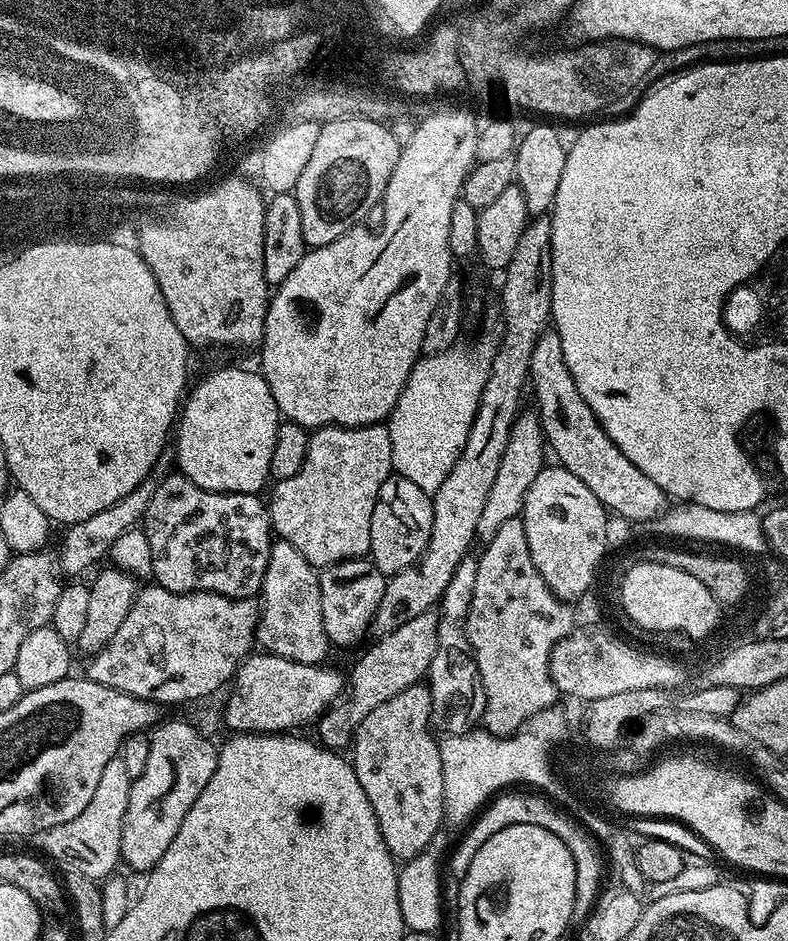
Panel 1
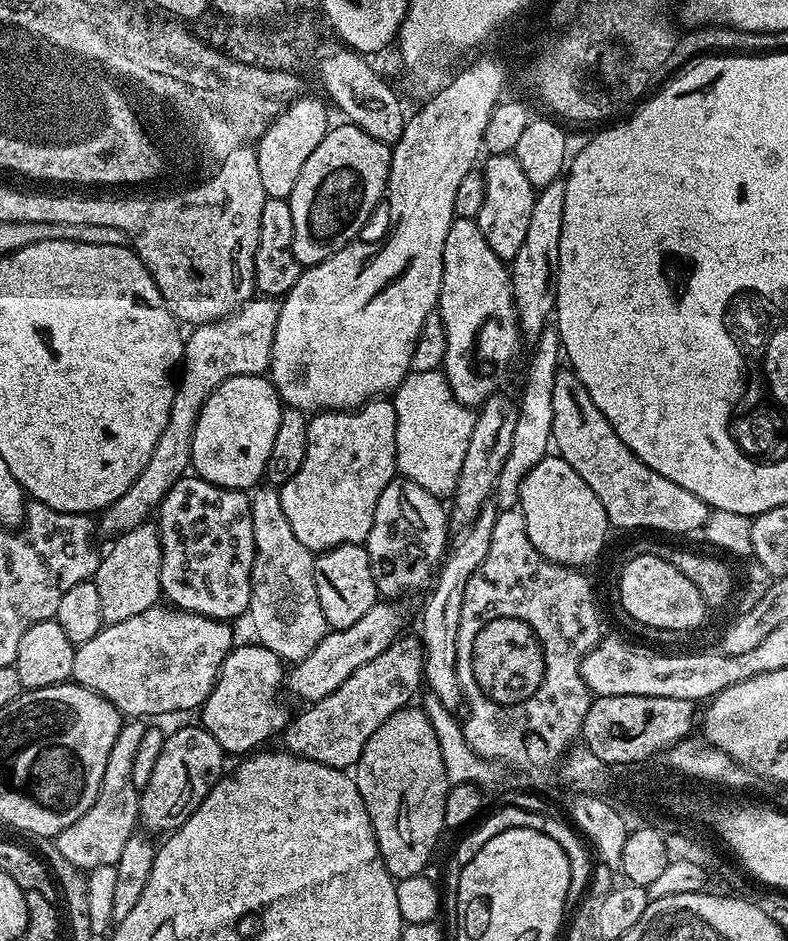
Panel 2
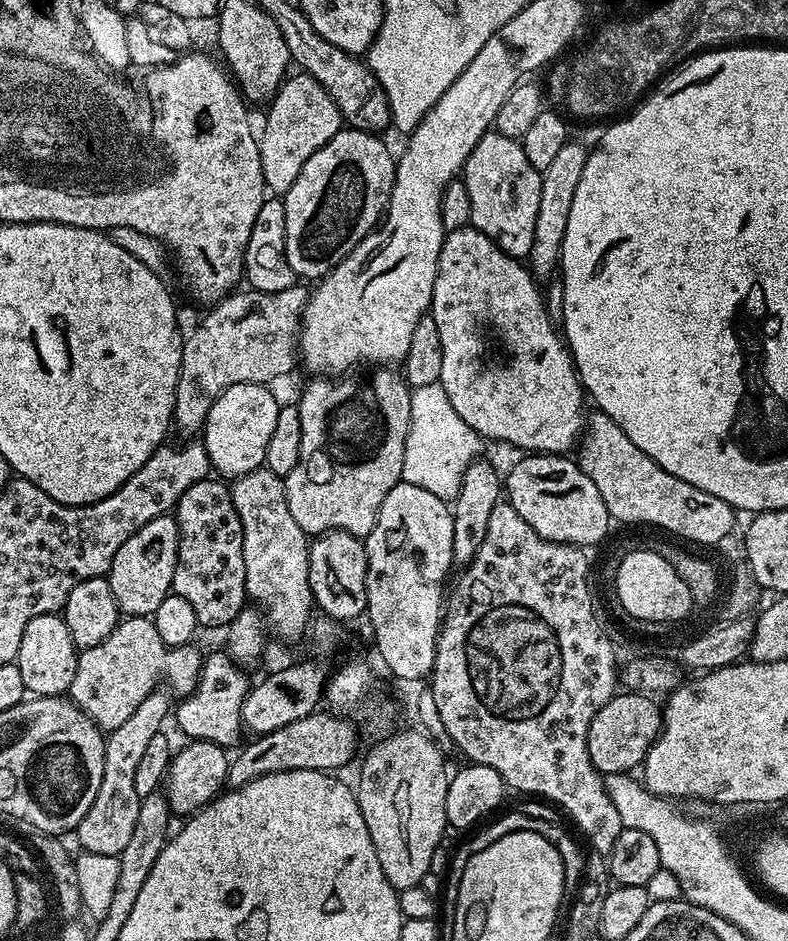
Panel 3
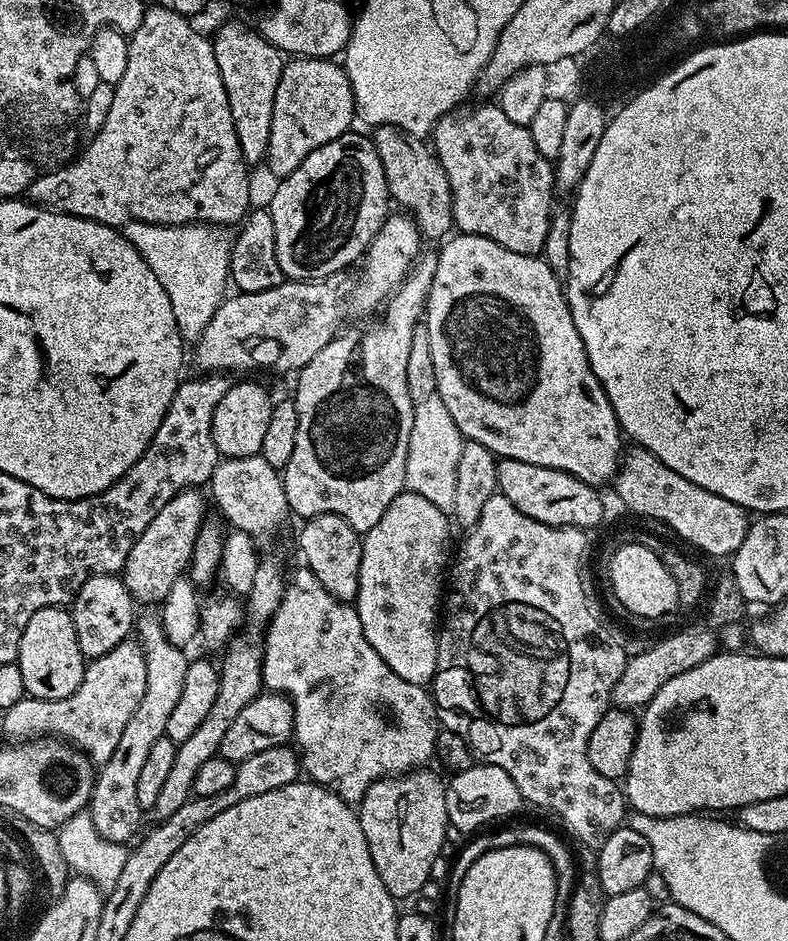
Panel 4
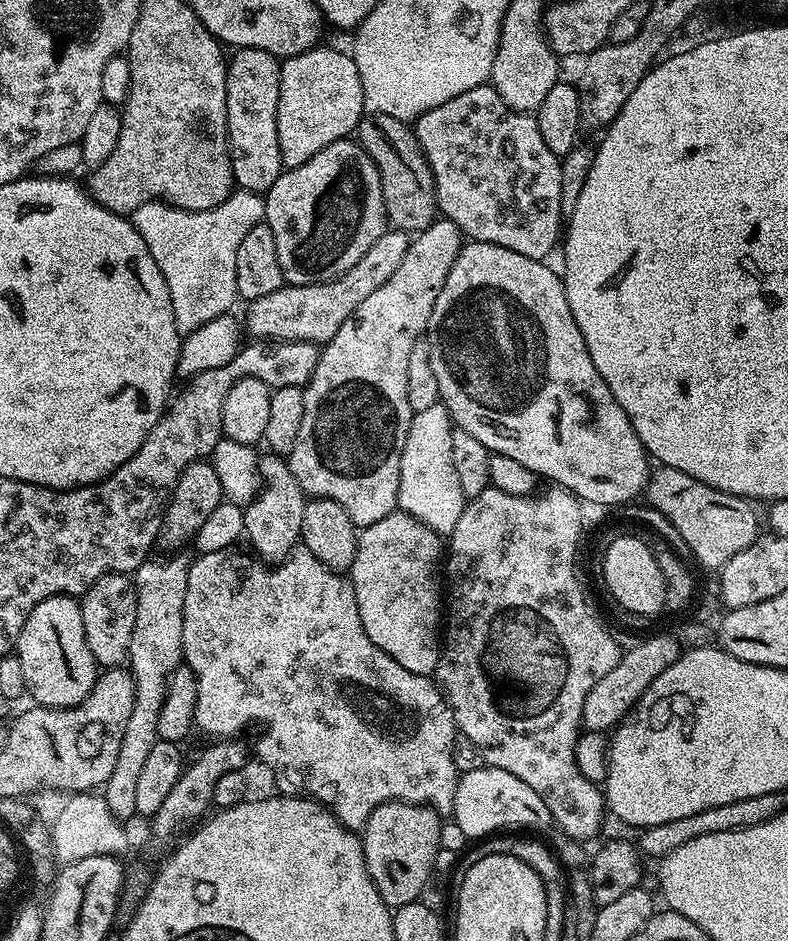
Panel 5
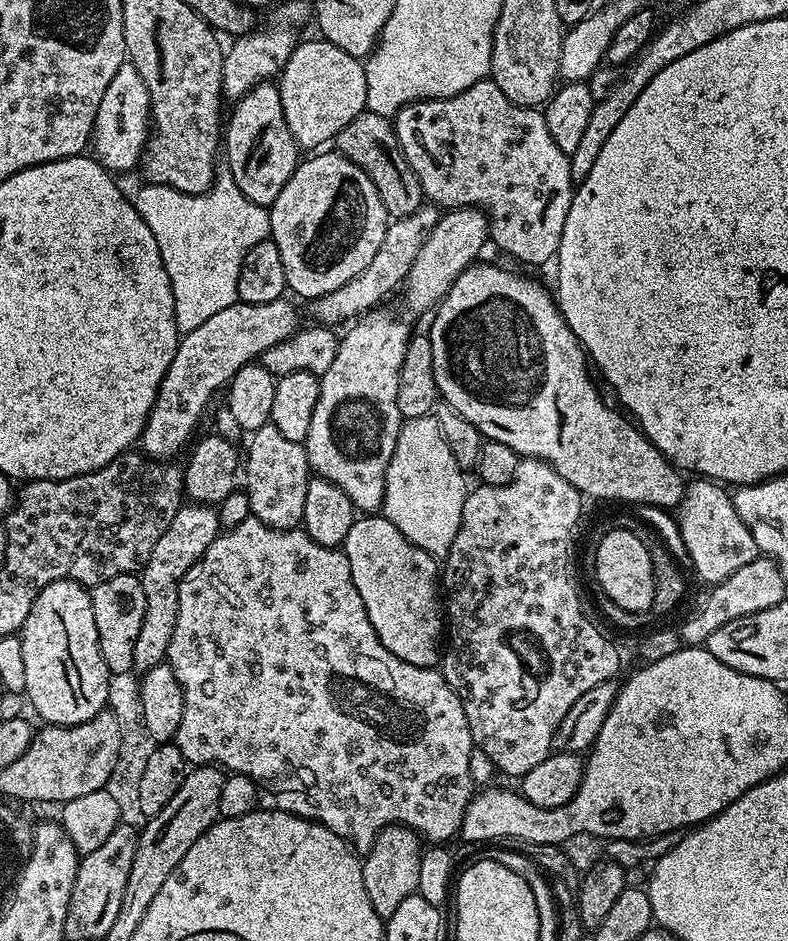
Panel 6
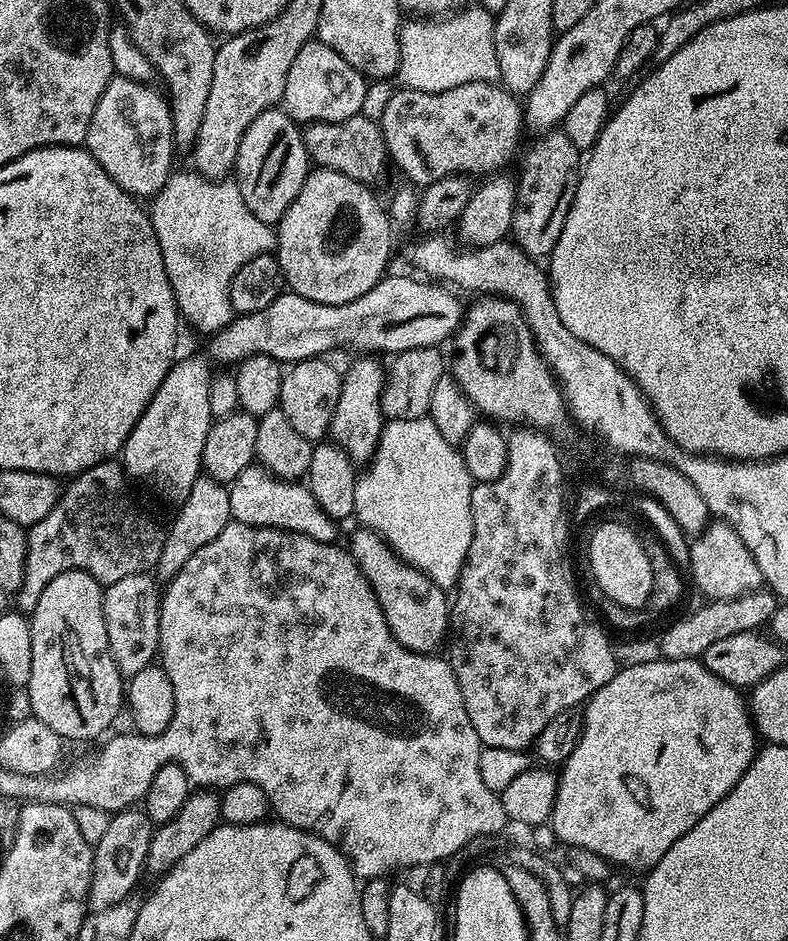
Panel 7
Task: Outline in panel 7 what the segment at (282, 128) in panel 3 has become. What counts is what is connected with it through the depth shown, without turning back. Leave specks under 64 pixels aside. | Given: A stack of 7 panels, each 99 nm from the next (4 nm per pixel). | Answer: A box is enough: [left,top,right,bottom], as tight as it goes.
[282,38,367,126]

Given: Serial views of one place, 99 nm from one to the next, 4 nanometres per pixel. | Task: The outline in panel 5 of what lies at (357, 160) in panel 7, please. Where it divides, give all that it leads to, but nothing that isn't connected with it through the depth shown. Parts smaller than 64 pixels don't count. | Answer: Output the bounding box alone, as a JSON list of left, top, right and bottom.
[354,112,438,234]

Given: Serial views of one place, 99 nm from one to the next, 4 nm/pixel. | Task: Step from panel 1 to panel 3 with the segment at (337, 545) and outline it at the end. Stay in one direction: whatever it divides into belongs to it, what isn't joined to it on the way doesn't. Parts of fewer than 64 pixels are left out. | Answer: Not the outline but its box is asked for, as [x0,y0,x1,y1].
[283,370,412,538]

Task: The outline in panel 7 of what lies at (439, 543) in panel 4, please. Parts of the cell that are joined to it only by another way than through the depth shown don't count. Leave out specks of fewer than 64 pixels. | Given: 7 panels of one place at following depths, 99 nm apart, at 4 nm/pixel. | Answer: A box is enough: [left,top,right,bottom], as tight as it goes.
[350,526,450,653]

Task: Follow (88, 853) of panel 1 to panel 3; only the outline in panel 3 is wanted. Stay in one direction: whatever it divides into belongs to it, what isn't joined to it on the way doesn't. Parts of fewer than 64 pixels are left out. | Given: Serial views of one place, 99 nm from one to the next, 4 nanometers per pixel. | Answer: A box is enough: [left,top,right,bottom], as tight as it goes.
[76,690,174,856]

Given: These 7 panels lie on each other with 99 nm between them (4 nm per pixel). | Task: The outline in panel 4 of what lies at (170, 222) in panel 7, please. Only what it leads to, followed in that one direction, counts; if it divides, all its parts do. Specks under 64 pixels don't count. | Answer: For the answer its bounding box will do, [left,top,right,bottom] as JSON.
[122,220,233,342]

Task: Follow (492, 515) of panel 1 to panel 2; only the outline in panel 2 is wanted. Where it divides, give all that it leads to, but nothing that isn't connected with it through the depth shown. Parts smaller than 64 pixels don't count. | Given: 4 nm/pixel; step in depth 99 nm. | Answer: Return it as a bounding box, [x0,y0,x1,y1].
[494,322,562,510]

